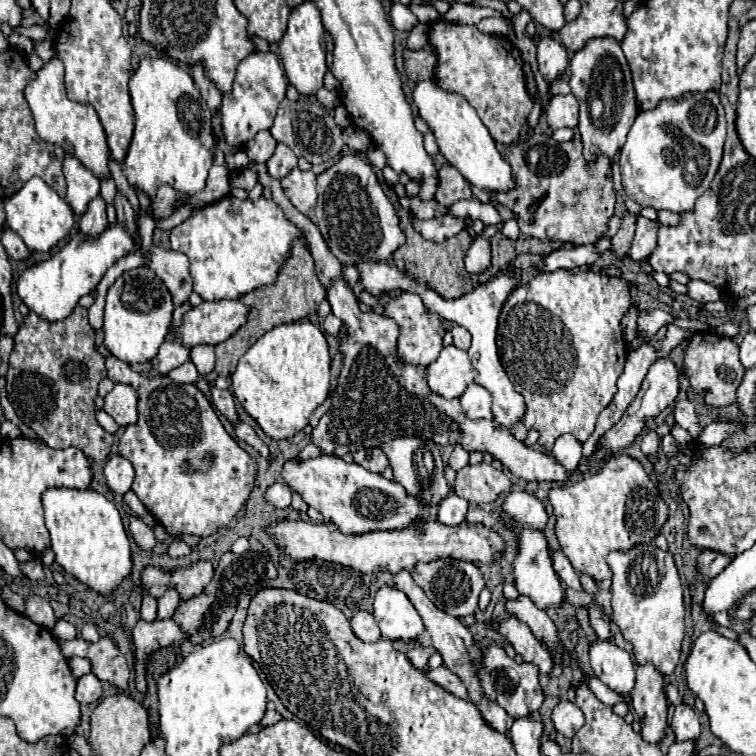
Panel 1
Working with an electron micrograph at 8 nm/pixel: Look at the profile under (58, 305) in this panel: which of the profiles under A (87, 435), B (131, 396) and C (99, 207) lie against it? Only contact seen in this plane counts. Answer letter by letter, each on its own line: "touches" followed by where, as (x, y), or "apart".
A: touches (56, 320)
B: apart
C: touches (93, 238)

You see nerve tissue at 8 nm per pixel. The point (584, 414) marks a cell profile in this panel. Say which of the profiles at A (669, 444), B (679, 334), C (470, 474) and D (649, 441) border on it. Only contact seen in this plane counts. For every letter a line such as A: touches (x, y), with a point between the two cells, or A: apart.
A: apart
B: touches (610, 400)
C: apart
D: apart

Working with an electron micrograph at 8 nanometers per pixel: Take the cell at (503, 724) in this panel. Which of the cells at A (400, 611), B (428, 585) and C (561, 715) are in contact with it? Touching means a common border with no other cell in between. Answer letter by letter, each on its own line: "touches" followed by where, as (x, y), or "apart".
A: touches (411, 604)
B: touches (429, 598)
C: apart

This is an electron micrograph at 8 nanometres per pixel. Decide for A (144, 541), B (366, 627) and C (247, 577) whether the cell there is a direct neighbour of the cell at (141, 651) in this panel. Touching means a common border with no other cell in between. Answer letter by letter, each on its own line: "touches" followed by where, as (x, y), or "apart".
A: apart
B: apart
C: touches (178, 626)

